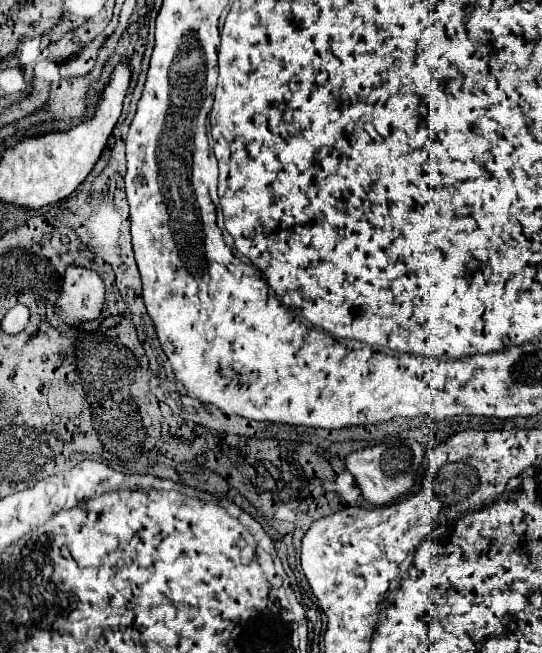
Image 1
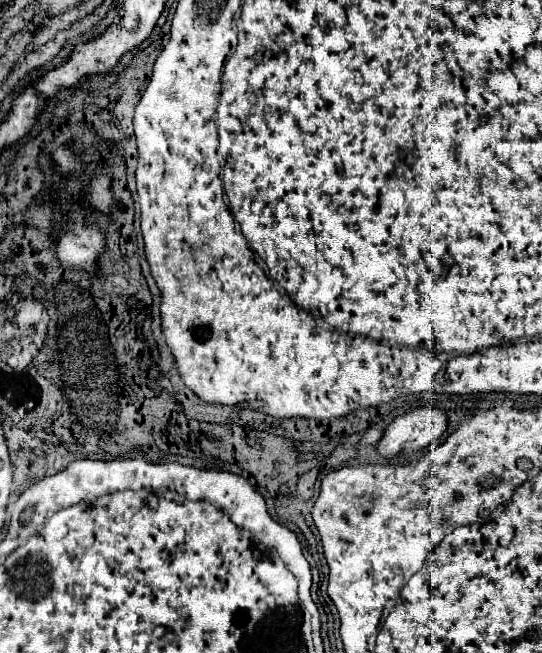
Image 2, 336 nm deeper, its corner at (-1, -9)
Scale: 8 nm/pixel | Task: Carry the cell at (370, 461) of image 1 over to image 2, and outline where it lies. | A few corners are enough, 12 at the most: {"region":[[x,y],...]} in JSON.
{"region":[[440,408],[394,418],[378,442],[386,458],[416,452],[448,426]]}

